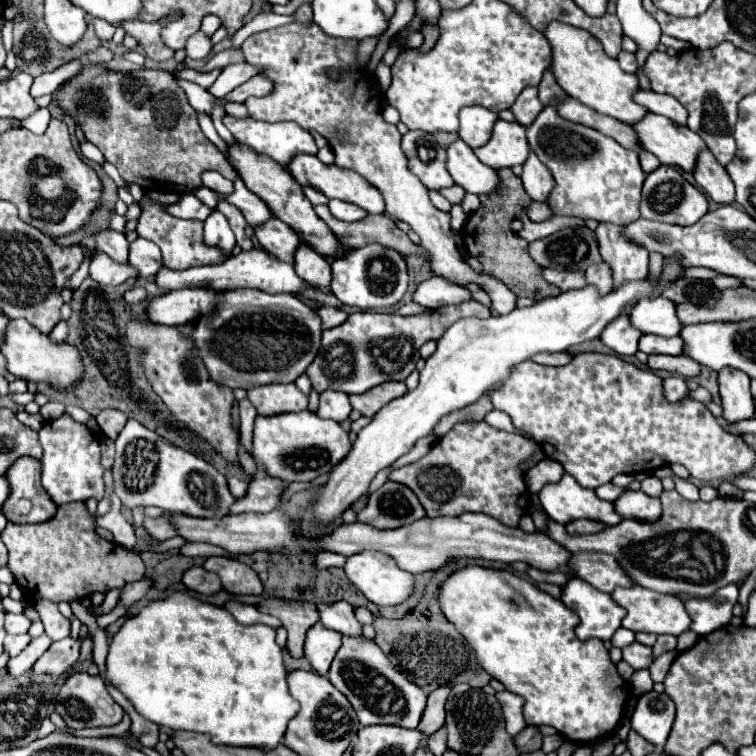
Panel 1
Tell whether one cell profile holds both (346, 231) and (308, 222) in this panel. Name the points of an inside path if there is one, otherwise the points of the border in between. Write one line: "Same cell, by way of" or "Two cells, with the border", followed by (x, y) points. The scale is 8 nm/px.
Two cells, with the border (314, 205), (315, 214), (321, 220), (324, 220), (325, 224), (328, 224), (329, 230), (339, 240), (339, 244), (348, 251)

